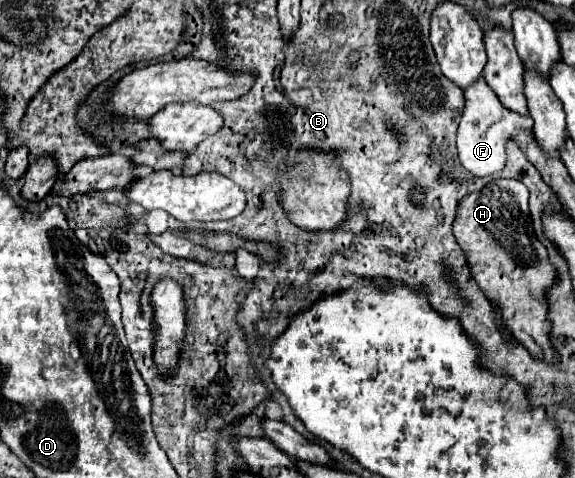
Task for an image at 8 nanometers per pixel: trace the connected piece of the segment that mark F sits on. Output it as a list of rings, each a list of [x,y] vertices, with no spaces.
[[[482,78],[464,90],[464,98],[466,104],[456,132],[458,160],[474,176],[496,174],[506,164],[506,148],[504,148],[506,142],[510,142],[510,136],[514,136],[520,130],[532,130],[532,118],[520,116],[518,112],[504,108],[500,100],[494,96],[492,88],[488,88],[488,84],[484,84]]]

